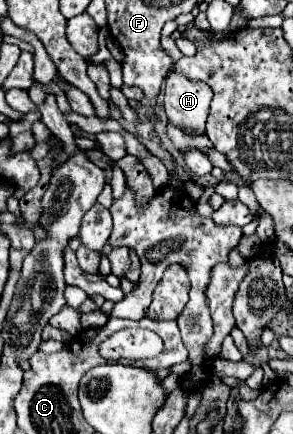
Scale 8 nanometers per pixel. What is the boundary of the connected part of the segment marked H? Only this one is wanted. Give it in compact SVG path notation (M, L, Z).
M171 71L165 79L165 111L177 127L205 129L211 103L211 87L203 81L189 81L187 75Z

